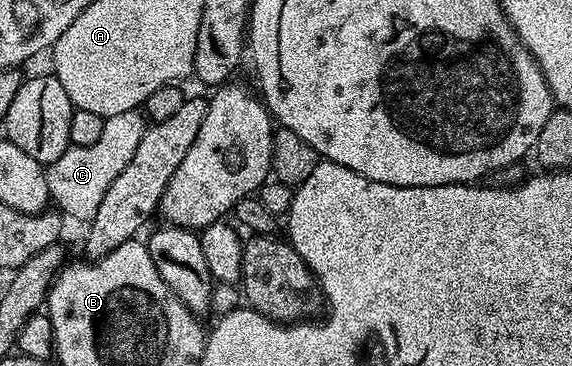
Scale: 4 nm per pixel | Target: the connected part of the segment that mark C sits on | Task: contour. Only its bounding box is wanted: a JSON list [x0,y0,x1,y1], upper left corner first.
[45,110,148,222]

